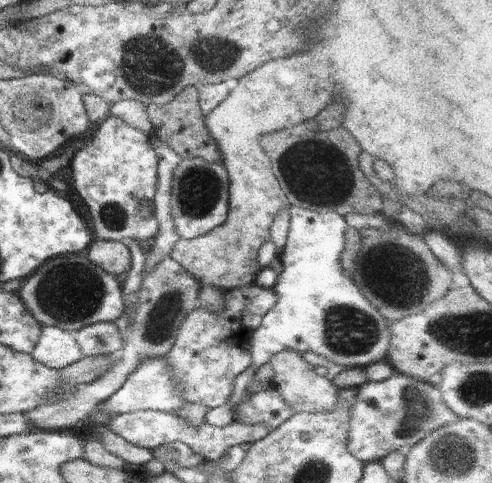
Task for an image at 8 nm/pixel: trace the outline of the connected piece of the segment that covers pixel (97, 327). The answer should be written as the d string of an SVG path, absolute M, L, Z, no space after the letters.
M113 322L86 325L73 333L84 357L111 355L124 346L126 334Z

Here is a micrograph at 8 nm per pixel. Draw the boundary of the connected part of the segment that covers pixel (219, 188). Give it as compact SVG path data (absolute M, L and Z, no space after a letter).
M200 157L182 159L174 171L171 189L171 211L179 238L192 240L204 236L226 222L229 215L229 176L222 163L211 163Z

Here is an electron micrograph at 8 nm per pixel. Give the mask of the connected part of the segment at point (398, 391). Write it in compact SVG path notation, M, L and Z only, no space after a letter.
M404 374L383 381L366 381L359 387L353 404L348 450L364 464L382 460L392 451L406 451L430 431L455 423L462 418L445 404L439 386Z

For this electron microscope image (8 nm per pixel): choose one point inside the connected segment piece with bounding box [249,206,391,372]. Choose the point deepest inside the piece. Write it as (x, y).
(319, 308)

